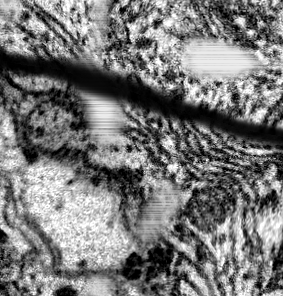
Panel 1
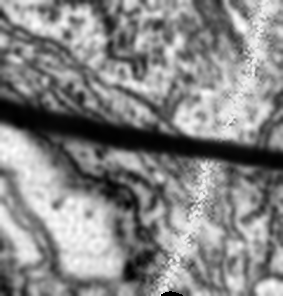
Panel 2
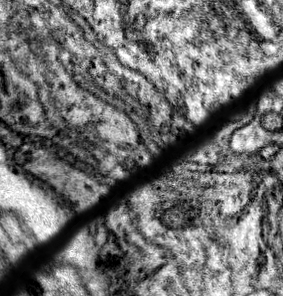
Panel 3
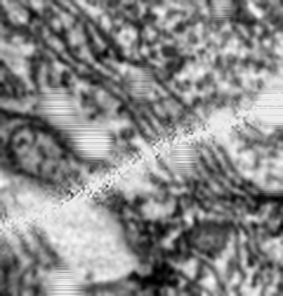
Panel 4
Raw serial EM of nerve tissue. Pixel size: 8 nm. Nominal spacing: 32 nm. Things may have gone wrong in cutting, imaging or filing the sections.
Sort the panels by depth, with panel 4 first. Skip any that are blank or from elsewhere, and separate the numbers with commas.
4, 1, 2, 3

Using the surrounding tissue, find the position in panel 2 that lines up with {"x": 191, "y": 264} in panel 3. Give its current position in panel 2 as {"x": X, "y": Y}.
{"x": 209, "y": 249}

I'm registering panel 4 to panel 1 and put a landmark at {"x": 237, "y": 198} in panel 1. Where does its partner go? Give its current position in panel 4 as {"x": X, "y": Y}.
{"x": 234, "y": 232}

